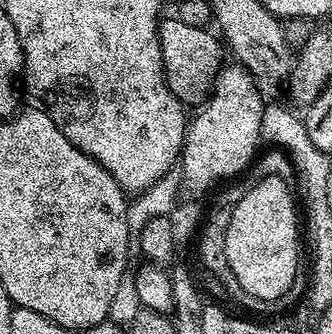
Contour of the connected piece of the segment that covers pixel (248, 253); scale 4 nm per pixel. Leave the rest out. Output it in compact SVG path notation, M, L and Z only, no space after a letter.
M264 178L256 181L255 186L236 203L236 211L232 211L232 223L228 226L226 254L228 267L232 267L232 275L248 291L248 295L256 295L263 303L281 302L284 294L293 287L300 277L298 271L298 223L300 227L300 209L296 204L296 193L291 182L280 178Z

